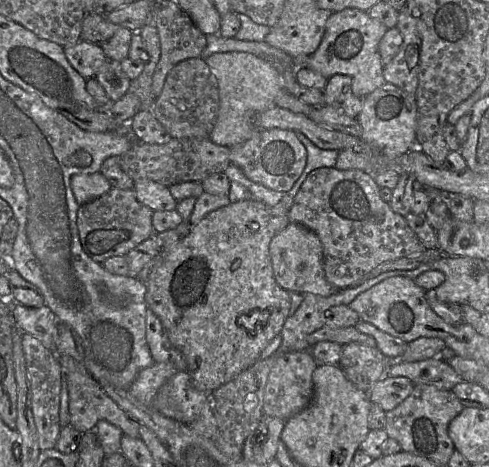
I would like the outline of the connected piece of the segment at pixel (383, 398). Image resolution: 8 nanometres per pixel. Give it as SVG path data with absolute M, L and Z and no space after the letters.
M388 377L377 381L370 391L367 391L371 403L379 405L385 412L393 410L414 387L414 383L407 377Z

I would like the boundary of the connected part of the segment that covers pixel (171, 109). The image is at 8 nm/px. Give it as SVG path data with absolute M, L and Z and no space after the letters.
M202 57L179 62L167 74L162 91L151 111L172 138L210 138L220 107L216 77Z

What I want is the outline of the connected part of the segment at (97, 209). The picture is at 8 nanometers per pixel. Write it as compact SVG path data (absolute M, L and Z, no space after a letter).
M115 187L102 196L80 205L77 227L84 251L100 264L113 256L126 256L129 251L154 235L153 212L137 200L133 189L123 190Z

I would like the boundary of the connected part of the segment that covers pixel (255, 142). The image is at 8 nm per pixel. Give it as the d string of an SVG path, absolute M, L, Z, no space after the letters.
M271 128L258 129L247 141L230 148L231 164L238 166L245 176L267 188L286 193L301 176L307 151L293 130Z

